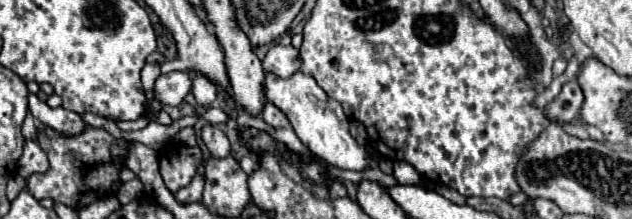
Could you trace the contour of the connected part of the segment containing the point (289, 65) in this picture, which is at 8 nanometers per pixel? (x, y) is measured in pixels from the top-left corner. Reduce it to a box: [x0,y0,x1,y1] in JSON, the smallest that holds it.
[263,45,301,79]

